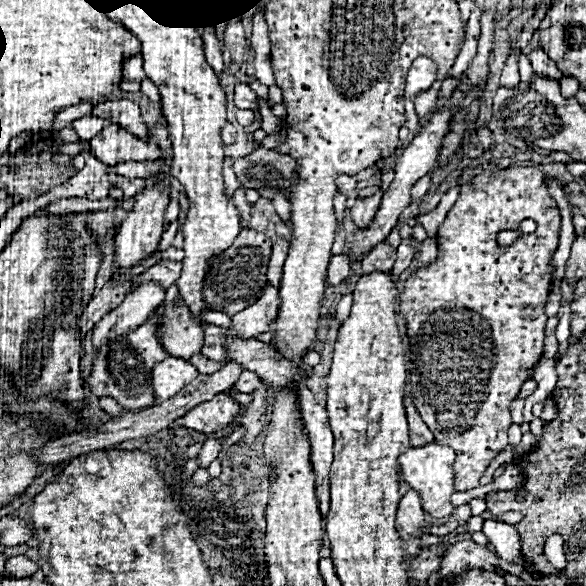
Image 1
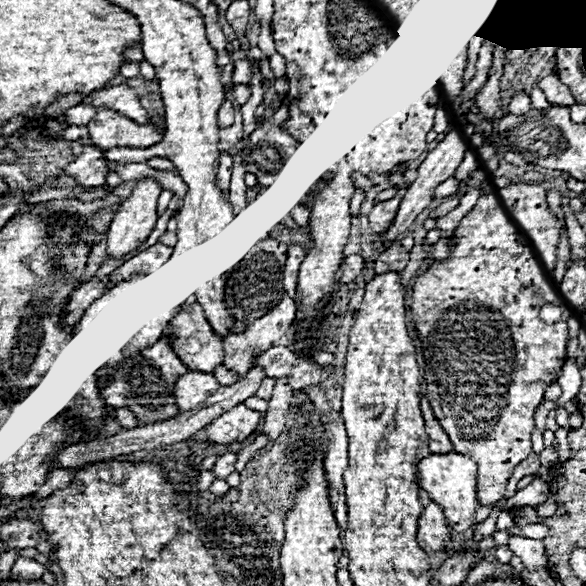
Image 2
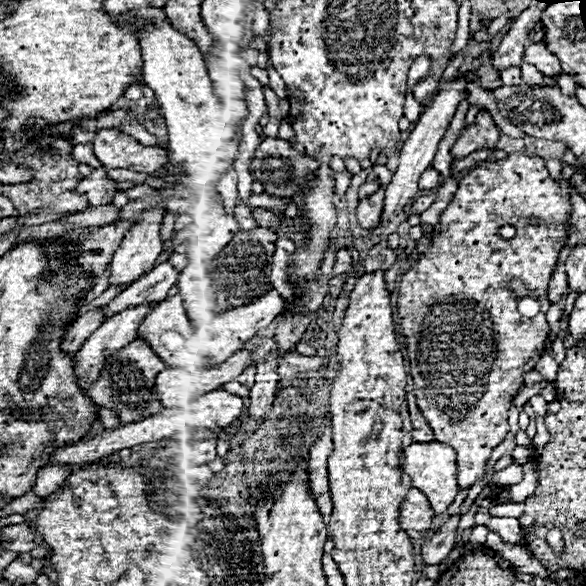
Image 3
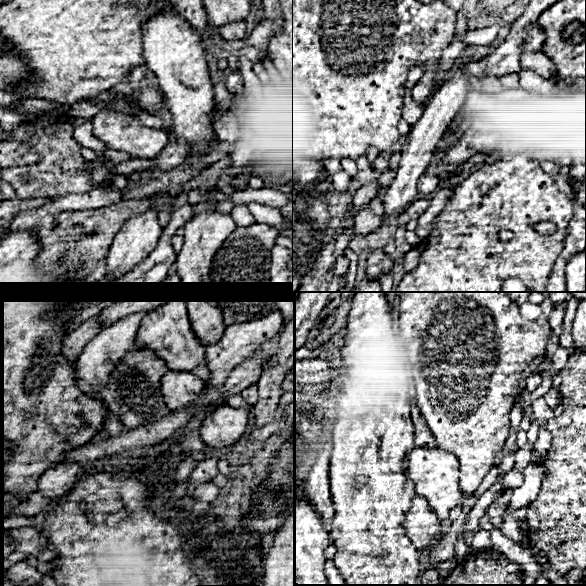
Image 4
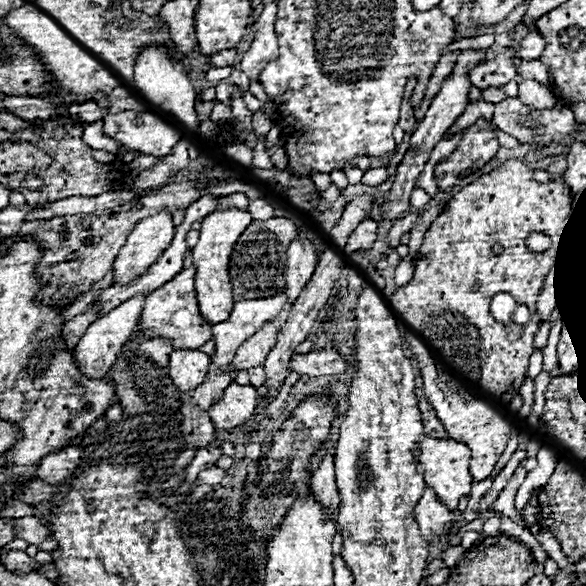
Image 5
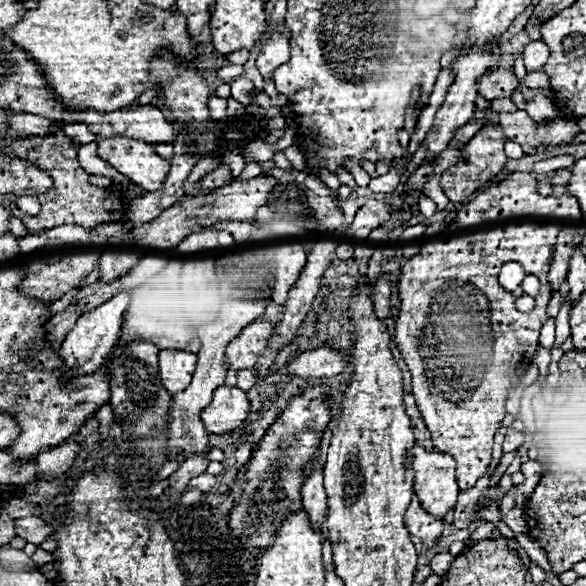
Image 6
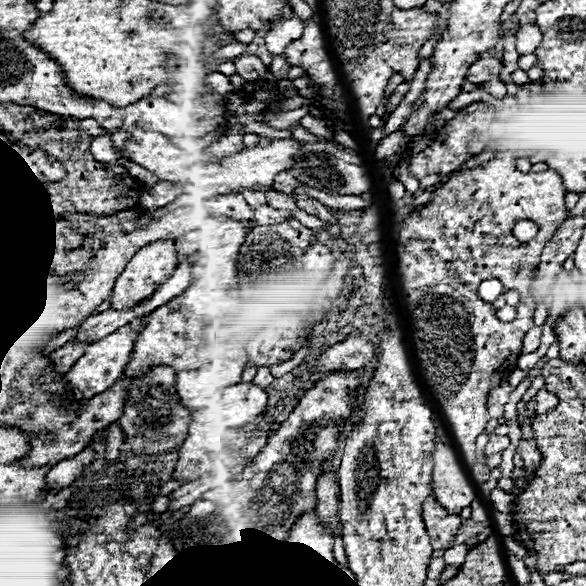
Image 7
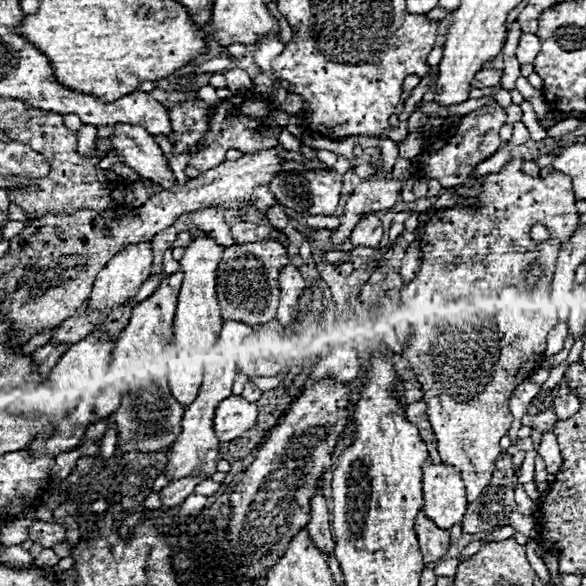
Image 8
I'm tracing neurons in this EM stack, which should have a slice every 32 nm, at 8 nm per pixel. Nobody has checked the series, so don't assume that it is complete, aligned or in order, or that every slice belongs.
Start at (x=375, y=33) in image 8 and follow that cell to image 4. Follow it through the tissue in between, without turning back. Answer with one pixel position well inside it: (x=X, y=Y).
(x=352, y=28)

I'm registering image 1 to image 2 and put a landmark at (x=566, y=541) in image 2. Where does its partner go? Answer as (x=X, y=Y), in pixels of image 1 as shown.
(x=540, y=526)

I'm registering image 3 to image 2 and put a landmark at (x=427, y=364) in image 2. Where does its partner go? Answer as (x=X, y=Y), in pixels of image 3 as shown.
(x=413, y=360)

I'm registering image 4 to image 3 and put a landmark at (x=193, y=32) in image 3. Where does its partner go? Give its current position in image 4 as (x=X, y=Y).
(x=192, y=15)

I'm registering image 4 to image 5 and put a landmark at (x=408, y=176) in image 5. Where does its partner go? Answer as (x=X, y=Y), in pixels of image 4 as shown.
(x=414, y=165)

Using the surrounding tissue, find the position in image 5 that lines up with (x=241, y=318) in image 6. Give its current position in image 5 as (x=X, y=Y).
(x=255, y=318)

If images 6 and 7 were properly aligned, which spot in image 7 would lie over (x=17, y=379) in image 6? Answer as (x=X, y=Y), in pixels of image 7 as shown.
(x=26, y=400)

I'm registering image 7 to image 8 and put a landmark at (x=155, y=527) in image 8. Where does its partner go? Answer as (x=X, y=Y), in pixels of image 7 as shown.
(x=157, y=534)

